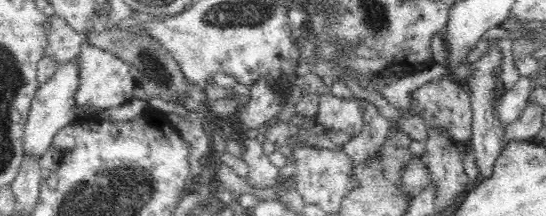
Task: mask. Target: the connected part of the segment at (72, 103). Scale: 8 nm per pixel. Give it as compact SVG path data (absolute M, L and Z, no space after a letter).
M78 57L65 64L58 65L57 72L52 79L40 86L36 92L34 101L31 102L28 122L24 130L23 145L28 156L44 156L46 150L52 146L52 140L56 134L73 123L76 115L76 90L80 84L80 61Z

